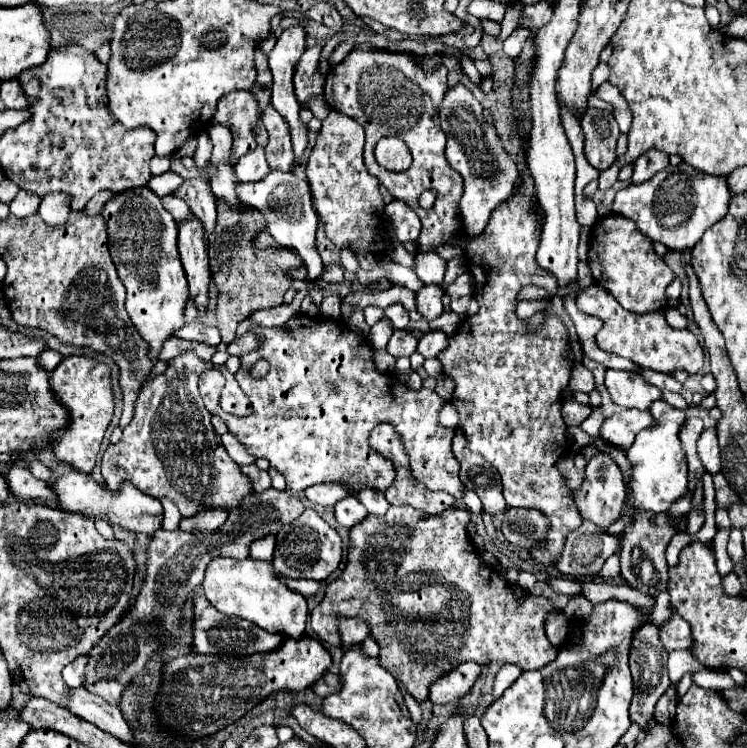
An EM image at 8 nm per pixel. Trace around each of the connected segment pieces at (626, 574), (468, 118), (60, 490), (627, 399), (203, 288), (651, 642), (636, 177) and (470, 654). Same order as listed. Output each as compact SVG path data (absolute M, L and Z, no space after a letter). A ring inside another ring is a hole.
M631 509L631 515L635 521L625 529L625 537L621 541L621 577L633 589L657 597L667 587L665 547L677 531L667 513L637 513Z
M459 83L447 89L443 103L439 105L439 121L443 133L447 135L445 157L449 165L455 171L459 171L465 179L463 197L459 201L463 227L471 237L481 235L483 229L487 227L487 211L493 211L501 201L505 201L513 193L513 187L519 179L515 163L503 151L495 127L485 121L481 113L481 103L473 97L473 93L465 85Z
M71 471L69 475L61 475L51 483L53 493L57 495L55 501L43 501L49 507L57 507L63 511L79 513L91 519L105 519L109 523L115 523L127 531L143 533L143 535L153 535L157 529L161 529L163 523L163 505L159 499L153 499L145 493L141 493L137 487L129 485L127 481L121 483L119 491L107 489L107 485L97 483L91 475L81 473L81 471Z
M605 371L605 387L619 407L635 407L635 409L649 409L653 401L661 399L661 391L649 385L641 375L633 371Z
M191 217L179 225L179 255L189 281L189 299L197 307L197 317L203 317L209 305L209 257L203 245L203 229L197 219Z
M653 623L639 629L637 637L633 639L629 667L631 667L631 673L633 673L633 689L635 689L633 699L631 699L631 707L629 707L629 715L631 715L633 723L637 723L643 731L647 731L651 727L653 711L655 711L655 705L657 705L659 697L671 685L669 675L667 675L667 651L659 641L659 629Z
M651 149L649 153L643 153L635 163L633 163L633 177L631 183L643 183L661 169L669 165L669 155L667 153L657 153L657 149Z
M389 507L387 515L377 517L377 515L369 515L369 521L363 521L361 525L355 525L351 529L351 543L349 543L349 555L347 555L347 567L345 571L339 575L339 579L331 581L327 585L327 593L325 599L311 611L311 627L317 633L317 637L321 641L327 641L329 645L341 647L341 635L339 635L339 621L341 619L363 619L369 623L369 637L375 639L375 643L379 645L379 663L383 669L387 669L399 683L403 683L403 687L409 691L409 695L415 697L417 703L425 703L429 697L429 687L433 681L437 681L439 677L447 675L451 669L455 669L457 665L465 663L465 661L475 661L479 665L487 665L491 661L503 661L503 663L513 663L517 667L521 667L523 671L533 671L533 669L541 669L543 665L547 665L549 661L553 661L553 657L557 655L557 647L553 647L545 635L543 623L549 611L555 611L553 603L545 597L533 597L533 595L525 595L525 603L517 605L517 599L513 595L511 585L493 569L493 567L485 567L479 565L479 555L475 545L471 543L471 539L467 537L465 525L469 523L469 513L463 507L449 507L445 509L445 513L433 515L433 517L421 517L421 513L417 513L417 509L405 509L405 507ZM383 599L389 601L389 615L383 607Z

